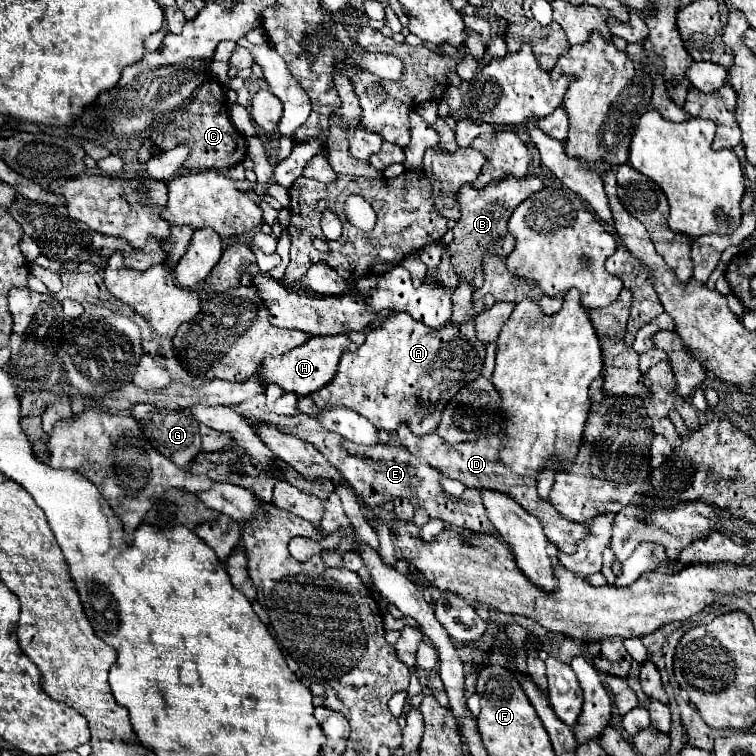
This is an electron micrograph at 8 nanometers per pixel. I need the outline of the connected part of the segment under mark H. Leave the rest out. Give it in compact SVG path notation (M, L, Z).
M338 334L338 336L312 336L308 342L304 342L302 346L292 348L288 354L282 354L278 358L268 358L262 366L260 378L264 382L272 382L282 386L284 390L290 390L298 396L308 396L310 392L320 390L320 386L326 386L336 370L338 370L338 362L340 356L346 350L356 350L358 346L346 336L346 334Z

